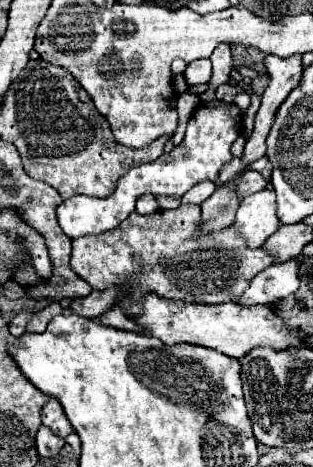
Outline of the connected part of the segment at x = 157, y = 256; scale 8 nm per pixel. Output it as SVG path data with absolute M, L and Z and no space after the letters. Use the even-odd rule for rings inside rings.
M180 204L174 210L162 210L150 216L132 212L114 230L72 240L70 266L96 290L114 284L134 284L132 294L122 300L124 312L130 318L140 312L136 300L142 292L156 292L166 298L204 304L236 302L250 278L274 264L274 260L266 250L248 250L246 242L234 228L224 228L208 236L196 236L198 222L200 206L192 204ZM160 262L162 268L156 268Z

